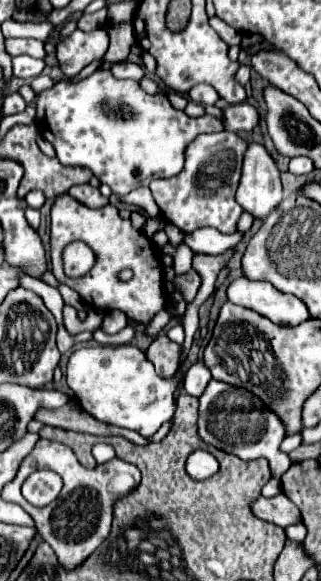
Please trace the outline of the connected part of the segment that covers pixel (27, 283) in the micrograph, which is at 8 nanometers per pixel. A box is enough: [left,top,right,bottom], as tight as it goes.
[20,276,64,324]

